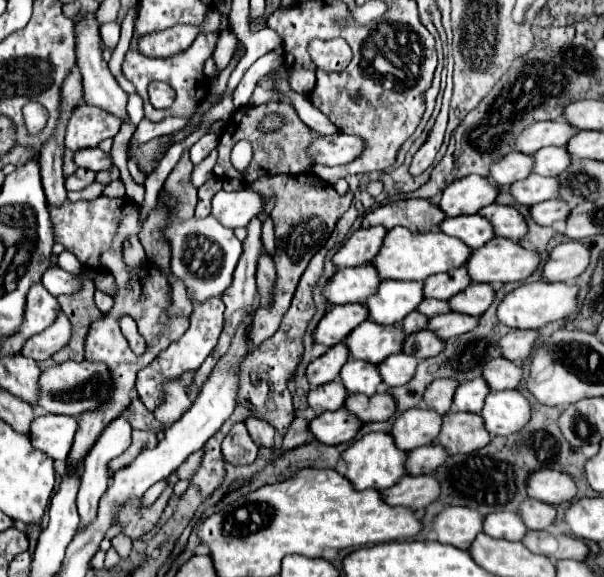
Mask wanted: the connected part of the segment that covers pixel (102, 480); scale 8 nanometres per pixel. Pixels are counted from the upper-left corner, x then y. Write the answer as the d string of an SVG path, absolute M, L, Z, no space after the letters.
M119 416L103 430L99 440L91 448L91 452L87 454L87 458L83 462L83 470L81 470L81 488L79 488L79 494L77 494L77 510L79 510L79 518L81 518L79 530L85 528L87 524L91 524L97 518L99 498L103 496L103 492L107 490L107 484L109 484L109 470L107 470L109 460L121 456L129 446L131 446L131 426L129 426L125 416Z

